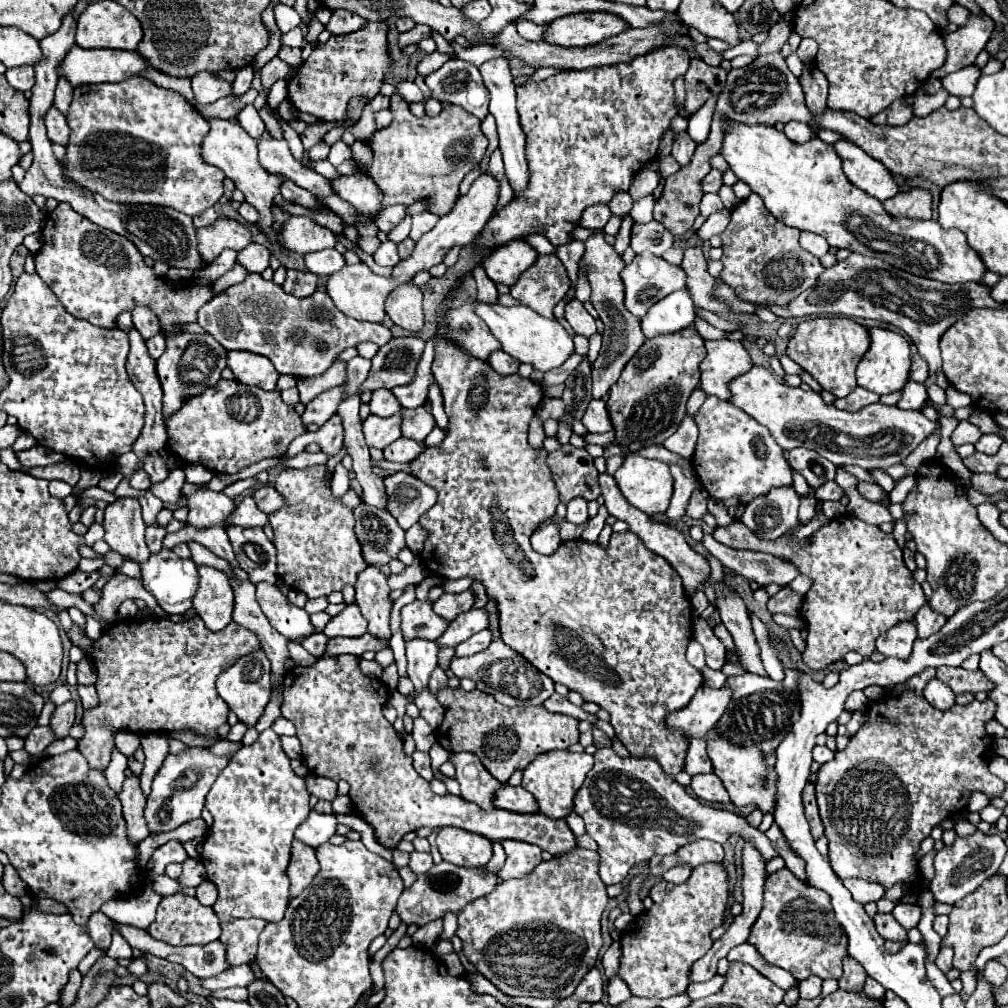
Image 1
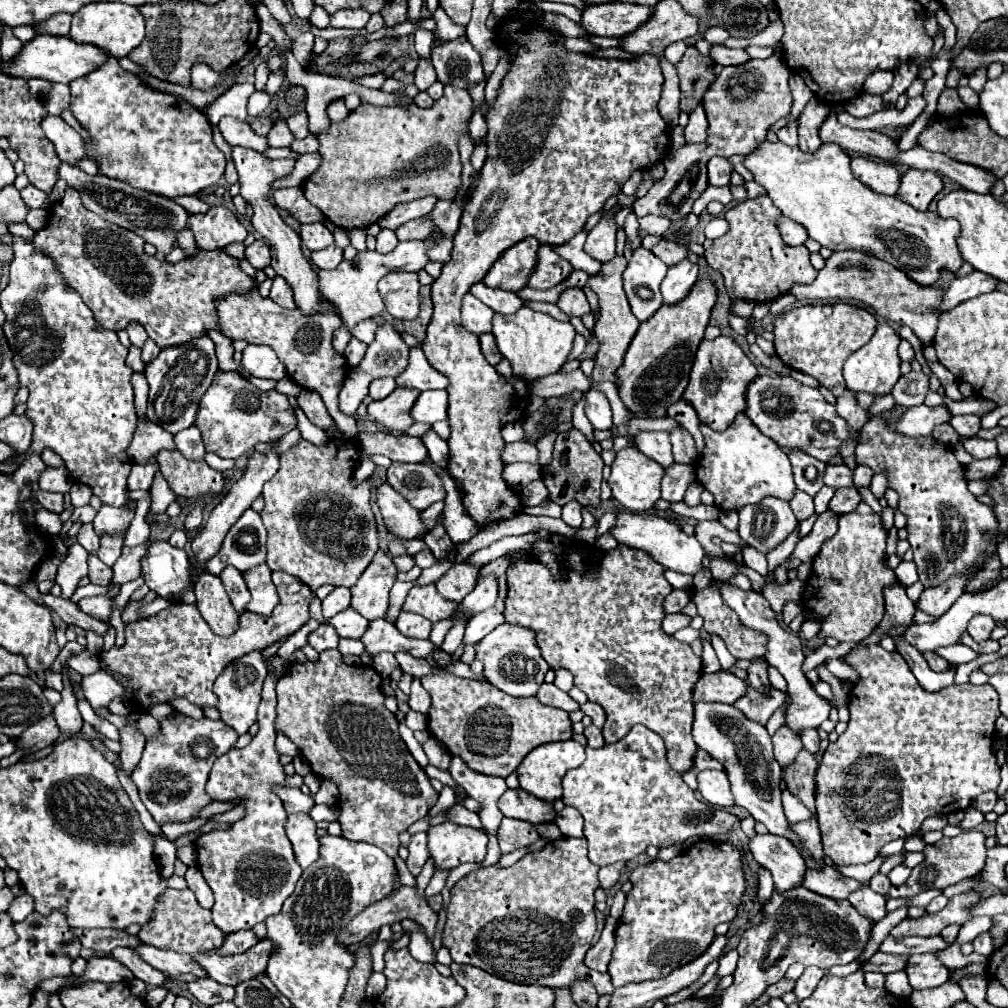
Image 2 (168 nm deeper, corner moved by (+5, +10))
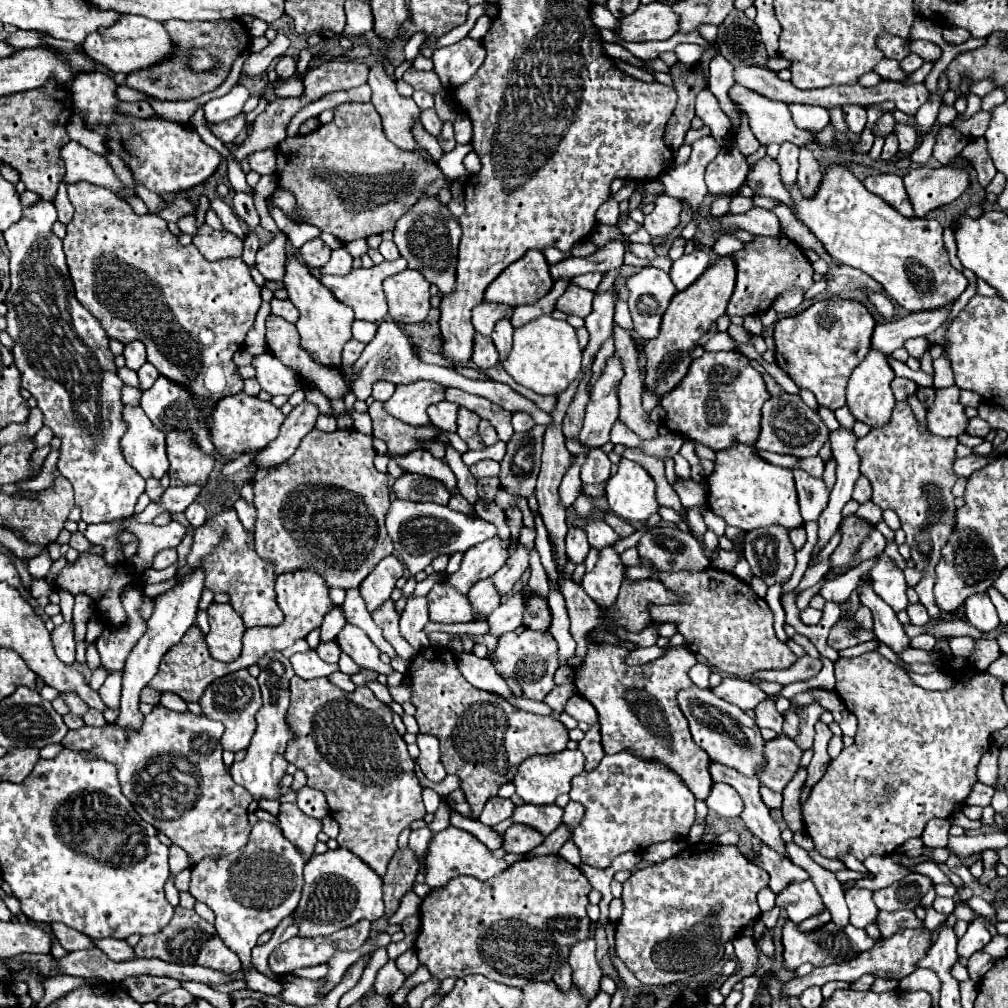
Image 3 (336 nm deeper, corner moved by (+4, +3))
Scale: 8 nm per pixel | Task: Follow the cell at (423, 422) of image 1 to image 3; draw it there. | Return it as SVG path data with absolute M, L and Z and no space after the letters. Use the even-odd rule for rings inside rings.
M440 401L428 407L428 417L430 421L444 431L456 431L456 411L458 405L450 401Z

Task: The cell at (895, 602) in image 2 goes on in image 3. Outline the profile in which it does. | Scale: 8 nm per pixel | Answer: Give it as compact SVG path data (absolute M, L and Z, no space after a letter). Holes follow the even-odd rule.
M880 553L878 557L880 557L878 565L874 565L870 571L872 589L896 613L906 611L908 597L906 597L906 579L902 571L896 567L896 563L886 553Z

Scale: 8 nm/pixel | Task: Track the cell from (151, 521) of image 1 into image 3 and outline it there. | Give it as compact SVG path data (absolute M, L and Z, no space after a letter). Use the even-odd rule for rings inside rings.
M126 407L124 421L128 423L128 431L122 439L126 463L144 479L162 479L168 471L166 435L150 423L140 407Z

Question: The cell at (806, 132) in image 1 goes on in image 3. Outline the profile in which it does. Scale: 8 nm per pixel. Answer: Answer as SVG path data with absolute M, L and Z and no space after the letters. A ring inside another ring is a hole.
M784 141L780 145L780 153L776 157L776 161L780 163L780 175L782 175L782 183L796 183L796 171L798 171L798 147L794 143Z

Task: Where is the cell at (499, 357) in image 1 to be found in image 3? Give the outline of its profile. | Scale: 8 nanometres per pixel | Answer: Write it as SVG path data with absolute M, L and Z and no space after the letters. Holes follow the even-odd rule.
M480 333L474 335L474 353L472 353L472 361L476 363L476 367L480 369L490 369L498 363L498 351L496 345L492 343L490 337L484 337Z

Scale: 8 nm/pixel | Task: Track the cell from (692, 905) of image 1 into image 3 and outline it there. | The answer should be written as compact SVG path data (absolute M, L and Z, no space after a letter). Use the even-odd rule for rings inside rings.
M696 843L688 845L682 853L638 869L624 881L624 915L616 925L616 953L622 963L644 985L666 985L686 981L712 969L724 957L728 939L740 935L742 927L760 915L756 895L768 885L768 873L756 863L748 861L736 845Z

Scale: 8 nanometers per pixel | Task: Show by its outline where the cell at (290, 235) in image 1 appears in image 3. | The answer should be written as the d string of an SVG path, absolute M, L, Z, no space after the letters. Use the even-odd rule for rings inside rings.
M316 237L316 239L310 239L310 241L306 241L302 247L300 247L300 253L302 253L302 259L304 259L304 263L308 265L308 267L322 267L328 259L330 259L330 253L332 253L332 249L320 239L320 237Z

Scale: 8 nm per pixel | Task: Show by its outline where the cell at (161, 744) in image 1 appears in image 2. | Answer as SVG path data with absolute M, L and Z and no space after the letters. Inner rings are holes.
M153 836L155 840L155 854L159 858L161 876L171 878L173 876L173 864L175 864L175 844L169 840L163 840L159 836Z

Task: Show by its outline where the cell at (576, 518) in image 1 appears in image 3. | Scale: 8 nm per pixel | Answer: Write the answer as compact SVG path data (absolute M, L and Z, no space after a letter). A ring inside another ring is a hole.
M570 527L568 535L566 535L566 555L574 561L574 563L582 563L586 559L590 551L586 533L582 527Z

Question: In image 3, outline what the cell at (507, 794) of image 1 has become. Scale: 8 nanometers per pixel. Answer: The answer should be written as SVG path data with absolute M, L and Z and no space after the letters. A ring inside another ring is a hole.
M518 805L510 817L514 823L530 825L544 837L550 835L562 823L562 809L558 805Z

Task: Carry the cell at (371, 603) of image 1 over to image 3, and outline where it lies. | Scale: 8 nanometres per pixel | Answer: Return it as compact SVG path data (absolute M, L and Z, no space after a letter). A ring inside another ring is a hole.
M384 557L374 571L360 583L360 595L366 603L366 609L374 613L384 601L390 599L398 577L402 577L404 565L394 557Z

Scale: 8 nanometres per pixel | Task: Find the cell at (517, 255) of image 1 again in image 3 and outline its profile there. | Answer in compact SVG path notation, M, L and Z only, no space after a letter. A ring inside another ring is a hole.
M528 251L524 259L518 259L500 275L500 279L494 279L484 299L492 303L504 303L510 307L518 305L532 305L540 297L544 297L552 289L554 281L548 271L548 261L542 251Z

